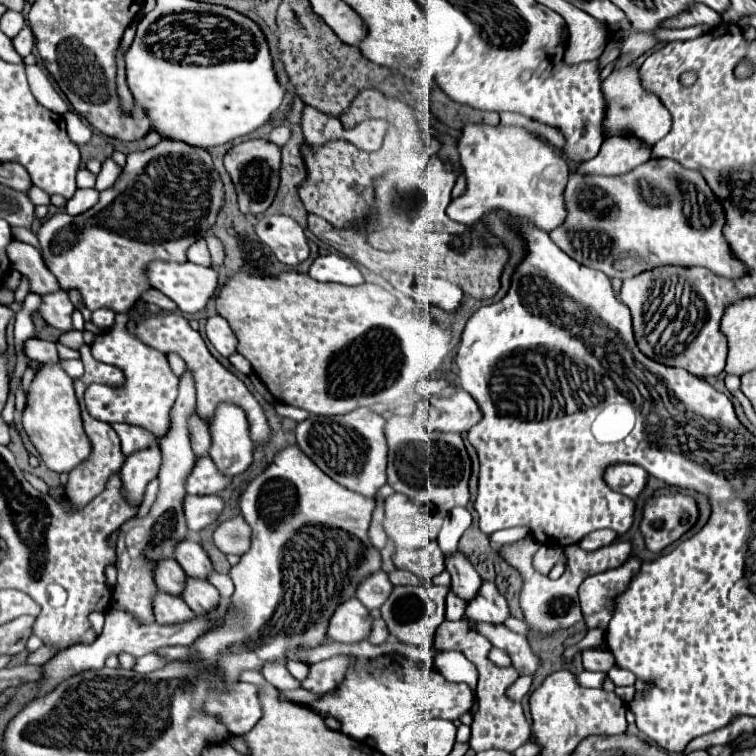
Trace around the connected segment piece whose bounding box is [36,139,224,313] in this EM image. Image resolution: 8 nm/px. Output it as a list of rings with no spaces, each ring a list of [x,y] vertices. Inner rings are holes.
[[[160,141],[156,147],[150,147],[146,151],[136,151],[136,153],[130,153],[128,159],[126,159],[126,167],[122,171],[122,175],[116,179],[116,183],[112,185],[112,189],[106,189],[100,193],[100,199],[98,203],[86,211],[84,215],[76,215],[76,217],[70,217],[70,215],[64,215],[64,213],[56,213],[54,217],[50,217],[46,223],[42,223],[42,227],[38,229],[36,237],[40,241],[40,253],[42,253],[42,259],[48,267],[48,271],[58,279],[58,285],[60,289],[64,291],[70,291],[70,289],[76,289],[80,295],[82,295],[82,301],[86,305],[86,309],[94,311],[94,309],[100,309],[100,307],[106,307],[106,309],[112,309],[114,313],[126,313],[132,309],[132,305],[140,299],[140,293],[148,289],[148,281],[146,281],[146,265],[154,259],[160,259],[160,261],[176,261],[176,263],[184,263],[186,261],[186,249],[200,237],[206,235],[206,231],[210,231],[210,227],[216,223],[216,215],[220,211],[224,203],[224,189],[222,189],[222,183],[220,183],[220,175],[216,175],[216,169],[212,167],[212,157],[204,151],[204,149],[198,149],[198,147],[188,147],[180,141]]]

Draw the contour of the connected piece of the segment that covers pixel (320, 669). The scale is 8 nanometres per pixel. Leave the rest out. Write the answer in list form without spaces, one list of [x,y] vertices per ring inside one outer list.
[[[338,655],[338,657],[326,659],[326,661],[314,663],[314,665],[310,665],[308,677],[300,685],[302,685],[302,689],[306,689],[314,695],[326,695],[340,685],[346,671],[354,665],[356,665],[356,657],[350,657],[350,655]]]

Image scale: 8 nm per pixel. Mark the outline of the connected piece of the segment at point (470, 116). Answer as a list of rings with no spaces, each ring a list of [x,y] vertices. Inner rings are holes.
[[[438,85],[430,89],[428,107],[448,127],[462,127],[466,121],[474,121],[474,123],[498,123],[500,121],[498,113],[494,111],[478,111],[468,105],[450,101],[448,95]]]

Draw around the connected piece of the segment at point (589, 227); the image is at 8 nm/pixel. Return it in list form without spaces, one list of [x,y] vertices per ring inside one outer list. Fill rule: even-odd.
[[[648,159],[646,163],[642,163],[642,165],[638,165],[636,169],[632,169],[632,171],[628,171],[626,175],[618,175],[618,177],[606,177],[606,175],[580,175],[580,173],[576,173],[576,171],[570,171],[570,177],[568,177],[568,185],[566,185],[566,189],[564,189],[564,207],[566,207],[566,219],[564,219],[564,223],[560,225],[560,227],[556,227],[556,229],[552,229],[550,231],[550,239],[566,253],[566,255],[570,255],[574,261],[578,261],[578,263],[582,263],[582,265],[586,265],[586,267],[592,267],[592,269],[598,269],[598,271],[602,271],[602,273],[606,273],[610,279],[614,279],[614,277],[618,277],[618,279],[628,279],[628,277],[634,277],[634,275],[638,275],[638,273],[642,273],[642,271],[650,271],[650,269],[654,269],[654,267],[658,267],[658,265],[682,265],[682,267],[708,267],[710,271],[714,271],[716,275],[720,275],[720,277],[740,277],[740,263],[738,263],[738,259],[734,259],[734,257],[730,257],[728,255],[728,243],[724,243],[724,237],[722,237],[722,227],[724,227],[724,211],[720,209],[720,203],[716,203],[718,205],[718,209],[710,209],[710,201],[714,201],[716,203],[716,199],[714,199],[714,195],[710,193],[710,187],[702,181],[702,175],[698,173],[698,171],[688,171],[688,169],[684,169],[680,163],[676,163],[674,159]],[[686,173],[690,173],[690,175],[694,175],[694,179],[692,181],[684,181],[684,183],[696,183],[696,189],[698,189],[698,193],[702,193],[704,195],[704,199],[706,199],[706,213],[708,213],[708,223],[702,223],[700,227],[692,227],[692,223],[688,223],[688,219],[684,217],[684,213],[682,213],[682,195],[680,195],[680,189],[678,189],[678,177],[680,179],[684,179],[684,175]]]

